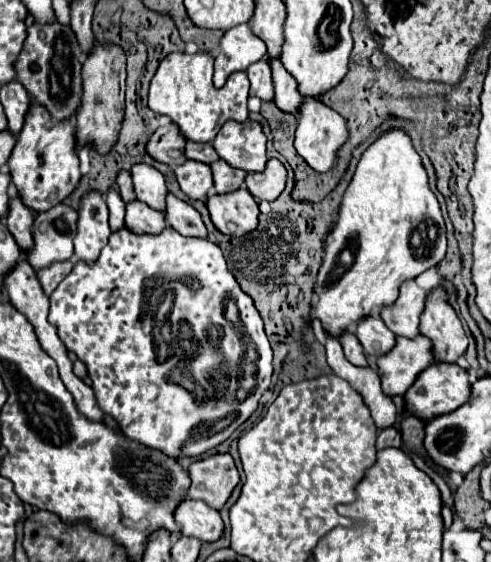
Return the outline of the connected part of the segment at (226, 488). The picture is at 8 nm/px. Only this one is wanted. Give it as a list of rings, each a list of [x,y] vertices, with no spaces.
[[[217,453],[217,455],[211,455],[207,459],[191,463],[189,465],[189,475],[191,475],[191,481],[193,481],[191,487],[189,487],[189,497],[191,499],[201,499],[215,509],[221,509],[227,503],[227,499],[231,497],[233,489],[239,483],[239,471],[237,471],[235,461],[229,453]]]

